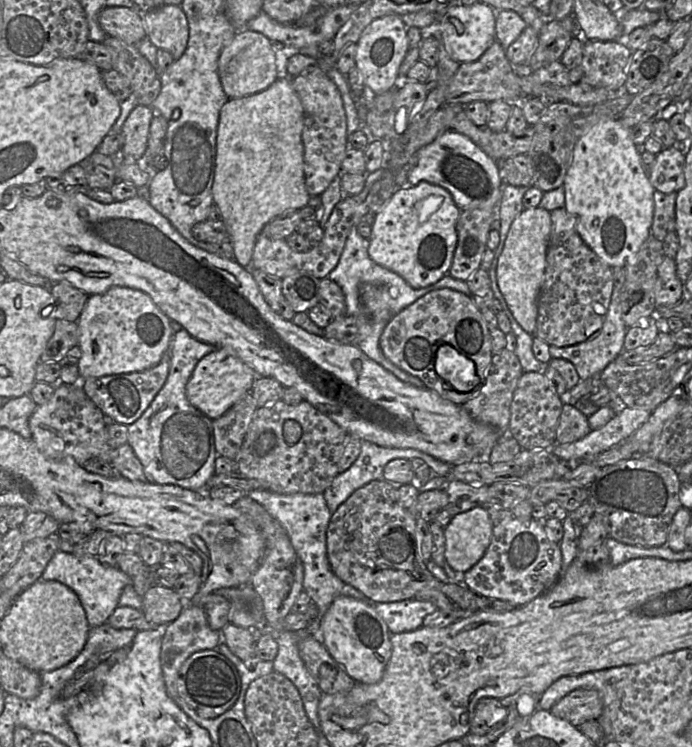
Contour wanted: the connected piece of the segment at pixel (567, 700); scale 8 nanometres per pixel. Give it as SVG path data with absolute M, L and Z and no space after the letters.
M576 689L561 698L551 713L579 727L589 720L597 720L603 711L600 694L594 689Z

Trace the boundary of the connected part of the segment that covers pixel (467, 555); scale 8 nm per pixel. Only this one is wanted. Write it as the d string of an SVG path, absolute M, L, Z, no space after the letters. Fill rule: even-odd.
M475 507L452 517L444 528L445 559L455 571L466 572L485 554L494 524L487 507Z

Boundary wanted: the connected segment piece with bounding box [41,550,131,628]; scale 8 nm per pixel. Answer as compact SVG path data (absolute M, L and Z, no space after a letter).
M60 550L48 562L41 580L57 581L70 588L78 596L91 628L107 623L110 615L119 606L122 590L131 584L131 579L127 574L117 567L102 564L97 557L79 557Z

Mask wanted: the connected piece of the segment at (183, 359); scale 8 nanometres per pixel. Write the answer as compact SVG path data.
M182 328L173 335L169 350L167 380L142 416L127 426L127 443L143 466L146 482L207 493L207 484L215 474L218 456L213 420L189 403L186 385L199 361L217 347L195 339Z

